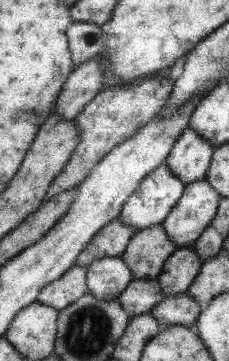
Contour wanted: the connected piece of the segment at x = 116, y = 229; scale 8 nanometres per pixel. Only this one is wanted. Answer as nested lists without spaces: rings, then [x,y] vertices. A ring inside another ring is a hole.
[[[115,217],[102,226],[81,250],[73,265],[86,267],[101,257],[120,257],[135,232],[135,227],[125,225]]]

